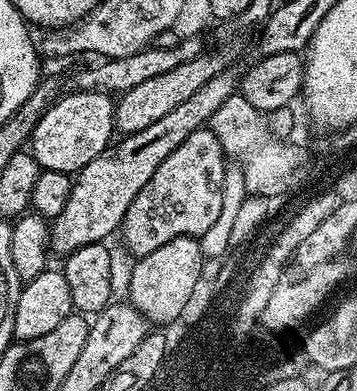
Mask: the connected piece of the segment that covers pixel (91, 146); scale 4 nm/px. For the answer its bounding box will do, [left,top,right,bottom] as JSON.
[31,92,114,174]

